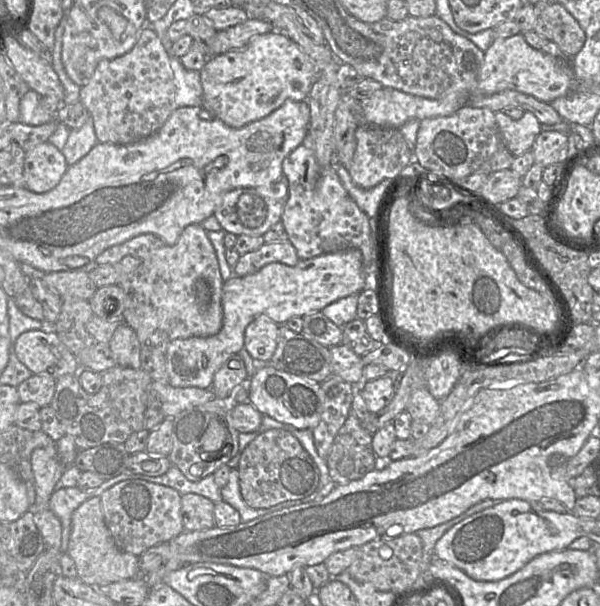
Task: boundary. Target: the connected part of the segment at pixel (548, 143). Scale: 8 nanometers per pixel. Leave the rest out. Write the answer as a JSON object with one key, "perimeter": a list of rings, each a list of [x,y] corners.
{"perimeter":[[[541,131],[531,151],[535,163],[547,167],[556,163],[566,162],[568,156],[568,134],[557,131]]]}

